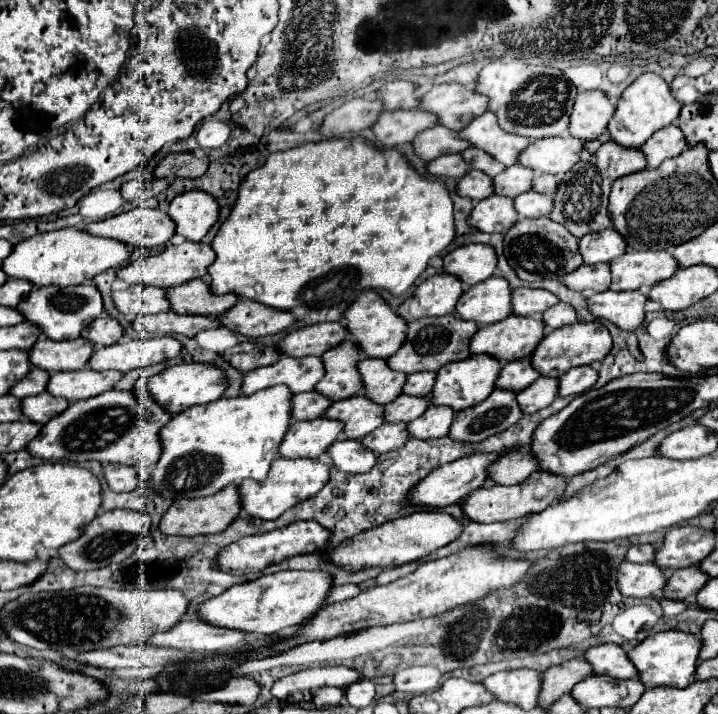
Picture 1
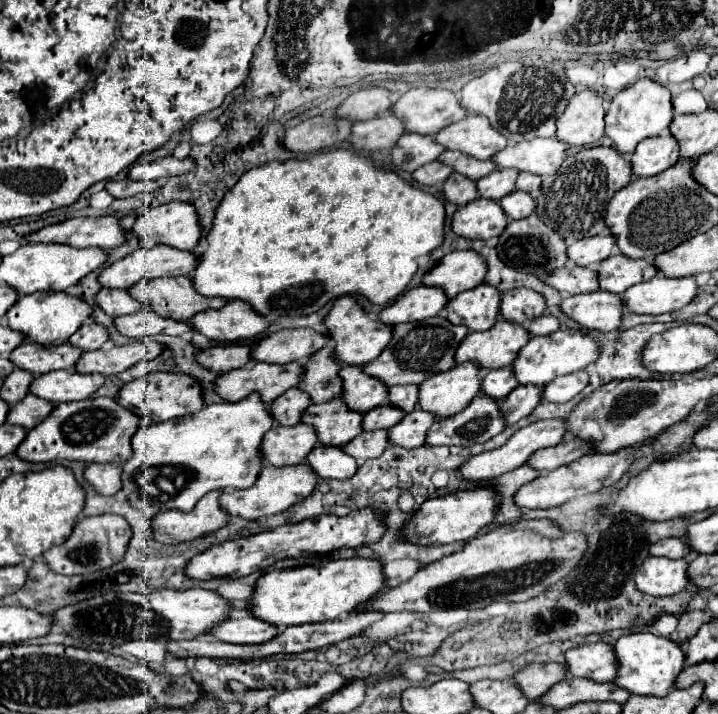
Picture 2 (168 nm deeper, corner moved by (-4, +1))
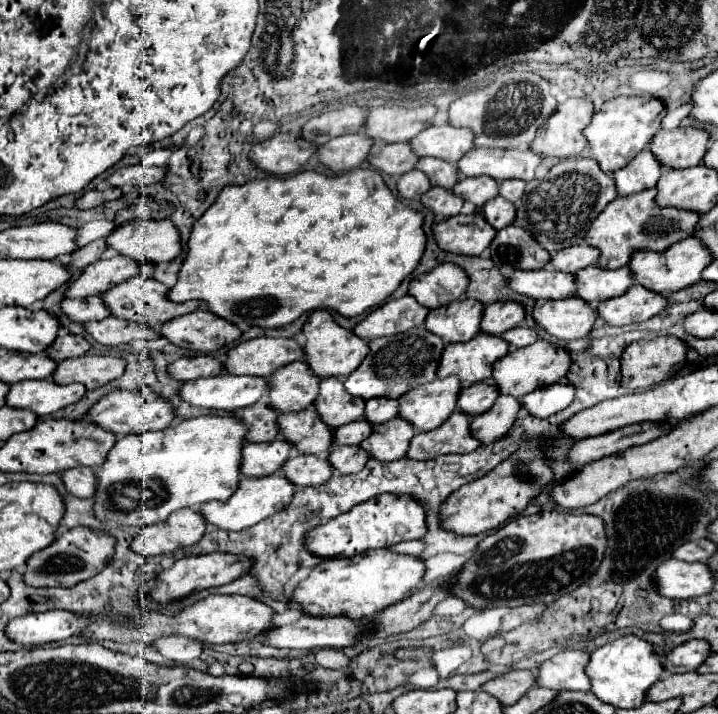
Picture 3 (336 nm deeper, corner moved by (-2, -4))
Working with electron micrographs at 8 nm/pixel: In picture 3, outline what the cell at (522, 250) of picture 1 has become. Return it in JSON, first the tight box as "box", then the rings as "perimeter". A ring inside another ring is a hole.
{"box":[490,224,550,270],"perimeter":[[[512,224],[496,232],[490,258],[502,270],[538,270],[548,264],[550,254],[524,228]]]}

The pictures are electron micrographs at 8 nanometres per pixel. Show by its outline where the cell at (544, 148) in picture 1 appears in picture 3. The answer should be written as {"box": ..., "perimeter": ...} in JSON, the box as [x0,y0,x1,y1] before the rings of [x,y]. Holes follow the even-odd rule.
{"box":[458,148,542,182],"perimeter":[[[472,148],[458,160],[460,176],[490,176],[498,182],[508,178],[534,180],[534,170],[542,162],[542,156],[528,150],[490,150]]]}

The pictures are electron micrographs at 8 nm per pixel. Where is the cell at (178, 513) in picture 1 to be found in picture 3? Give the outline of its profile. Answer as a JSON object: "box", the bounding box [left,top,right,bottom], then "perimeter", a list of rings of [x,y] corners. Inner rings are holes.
{"box":[132,508,206,556],"perimeter":[[[182,508],[172,512],[162,524],[152,524],[140,528],[132,550],[142,556],[160,556],[174,552],[178,546],[194,546],[206,530],[206,520],[192,508]]]}

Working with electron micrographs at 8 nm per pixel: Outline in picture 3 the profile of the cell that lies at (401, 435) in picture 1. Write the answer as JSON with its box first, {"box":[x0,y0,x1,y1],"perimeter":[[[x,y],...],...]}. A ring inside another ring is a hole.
{"box":[328,446,368,474],"perimeter":[[[342,446],[342,448],[332,448],[328,460],[330,466],[340,474],[358,474],[366,464],[368,454],[362,452],[362,448],[358,446]]]}

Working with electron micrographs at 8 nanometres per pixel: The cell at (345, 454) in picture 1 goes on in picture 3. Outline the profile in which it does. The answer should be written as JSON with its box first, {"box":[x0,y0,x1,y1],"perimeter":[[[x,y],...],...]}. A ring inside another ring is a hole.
{"box":[282,454,332,488],"perimeter":[[[298,454],[294,458],[288,458],[286,464],[282,464],[282,474],[288,482],[292,482],[298,488],[322,486],[332,476],[332,468],[328,460],[322,460],[318,456]]]}

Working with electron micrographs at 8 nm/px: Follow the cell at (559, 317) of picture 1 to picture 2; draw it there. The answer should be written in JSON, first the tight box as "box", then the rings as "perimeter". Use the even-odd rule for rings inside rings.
{"box":[528,313,560,337],"perimeter":[[[546,313],[546,315],[538,317],[538,319],[534,319],[534,321],[528,325],[528,331],[530,331],[530,335],[534,337],[534,335],[548,335],[548,333],[554,333],[558,327],[560,327],[558,319],[556,319],[554,315]]]}

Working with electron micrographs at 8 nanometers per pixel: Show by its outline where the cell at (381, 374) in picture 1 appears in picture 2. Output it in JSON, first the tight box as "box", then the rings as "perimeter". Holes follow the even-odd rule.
{"box":[340,365,388,413],"perimeter":[[[344,365],[340,369],[344,379],[344,403],[356,407],[356,411],[368,413],[388,401],[388,385],[382,379],[374,379],[358,365]]]}

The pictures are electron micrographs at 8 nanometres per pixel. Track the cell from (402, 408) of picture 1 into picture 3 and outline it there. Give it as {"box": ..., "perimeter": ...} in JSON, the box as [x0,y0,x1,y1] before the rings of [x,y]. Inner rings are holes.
{"box":[332,420,372,448],"perimeter":[[[354,420],[350,424],[344,424],[342,428],[334,430],[334,442],[332,448],[336,446],[358,446],[366,436],[370,436],[372,426],[366,424],[366,420]]]}

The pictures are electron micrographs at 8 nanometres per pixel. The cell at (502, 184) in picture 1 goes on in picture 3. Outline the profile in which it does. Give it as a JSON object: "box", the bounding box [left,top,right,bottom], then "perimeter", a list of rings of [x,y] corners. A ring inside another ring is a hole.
{"box":[452,176,498,208],"perimeter":[[[476,176],[476,178],[460,178],[452,192],[460,196],[462,200],[472,202],[476,208],[486,204],[490,198],[498,196],[498,182],[490,180],[488,176]]]}

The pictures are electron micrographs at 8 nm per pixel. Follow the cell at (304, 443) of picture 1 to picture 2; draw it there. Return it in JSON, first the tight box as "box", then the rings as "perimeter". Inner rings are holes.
{"box":[264,425,318,465],"perimeter":[[[276,425],[264,437],[264,461],[272,465],[298,465],[316,447],[318,433],[312,425]]]}

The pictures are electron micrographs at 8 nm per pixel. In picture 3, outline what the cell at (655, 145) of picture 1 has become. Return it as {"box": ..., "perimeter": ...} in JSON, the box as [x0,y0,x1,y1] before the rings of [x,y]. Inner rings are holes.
{"box":[612,150,662,196],"perimeter":[[[642,150],[628,166],[612,174],[620,196],[630,196],[648,188],[654,188],[662,174],[662,166],[650,150]]]}

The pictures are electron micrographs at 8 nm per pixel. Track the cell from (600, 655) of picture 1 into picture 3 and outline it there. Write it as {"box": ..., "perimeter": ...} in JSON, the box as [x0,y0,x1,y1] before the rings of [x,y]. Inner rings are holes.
{"box":[536,650,590,690],"perimeter":[[[564,650],[540,664],[536,686],[552,690],[590,690],[590,678],[584,672],[588,652]]]}

